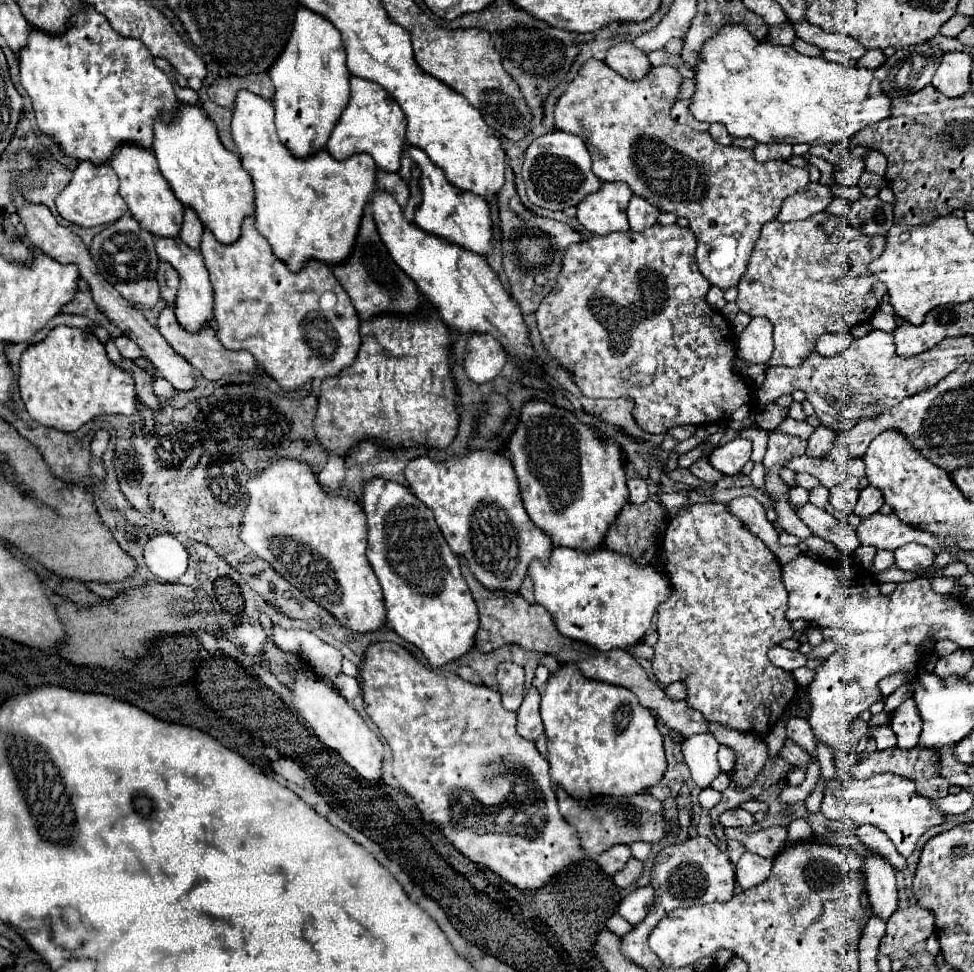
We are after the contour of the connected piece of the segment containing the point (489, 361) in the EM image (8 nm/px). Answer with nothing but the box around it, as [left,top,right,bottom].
[464,334,508,384]

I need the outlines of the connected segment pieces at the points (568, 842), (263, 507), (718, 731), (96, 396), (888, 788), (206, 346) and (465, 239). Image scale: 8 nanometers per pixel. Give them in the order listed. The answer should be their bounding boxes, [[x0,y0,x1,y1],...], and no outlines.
[[350,642,586,890],[240,458,384,632],[708,722,768,788],[20,326,134,432],[820,774,942,858],[159,306,258,380],[398,146,492,254]]

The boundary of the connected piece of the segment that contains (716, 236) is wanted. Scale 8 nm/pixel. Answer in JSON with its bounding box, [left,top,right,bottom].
[554,58,808,290]

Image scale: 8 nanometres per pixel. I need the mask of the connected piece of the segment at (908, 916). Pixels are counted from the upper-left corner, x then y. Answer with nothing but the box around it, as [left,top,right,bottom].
[880,904,934,954]

